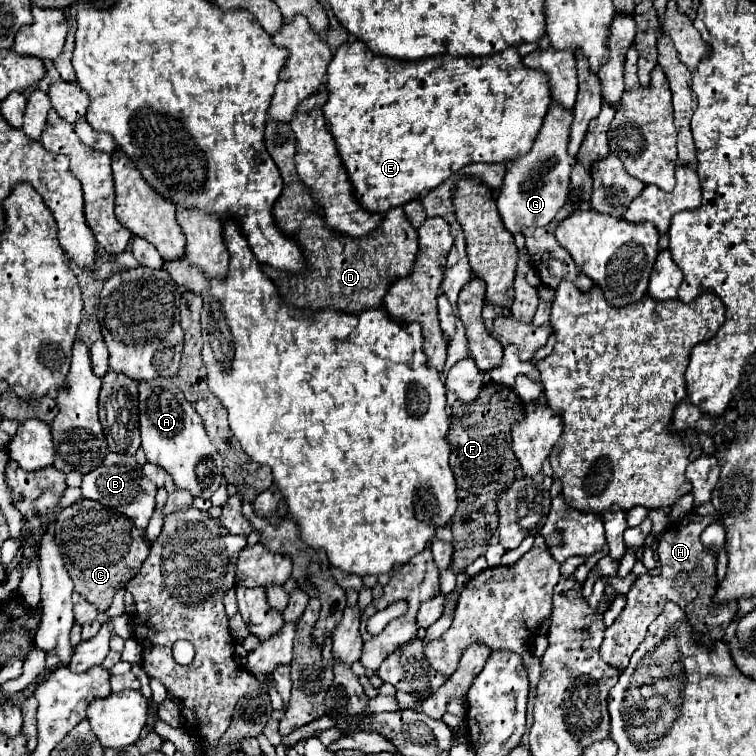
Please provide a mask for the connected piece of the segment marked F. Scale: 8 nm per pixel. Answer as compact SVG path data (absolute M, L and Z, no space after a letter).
M490 381L482 387L478 399L474 401L478 405L472 405L472 409L466 409L460 417L452 417L448 433L448 441L452 445L450 469L456 479L460 501L456 513L450 519L450 527L454 533L454 555L450 571L456 575L462 573L480 555L476 547L488 545L498 529L496 499L504 491L504 487L510 487L518 471L518 459L510 445L510 427L524 417L522 399L508 385Z

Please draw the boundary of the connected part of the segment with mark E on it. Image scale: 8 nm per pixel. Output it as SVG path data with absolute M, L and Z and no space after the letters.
M356 39L338 47L328 67L326 87L328 101L322 107L326 127L336 139L360 205L370 213L406 205L470 163L504 163L526 155L550 107L546 75L528 69L516 47L490 57L438 55L424 61L402 61L374 55Z

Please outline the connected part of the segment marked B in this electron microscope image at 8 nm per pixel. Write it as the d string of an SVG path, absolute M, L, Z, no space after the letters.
M108 453L104 457L104 461L100 463L100 467L96 467L94 471L90 471L82 477L80 489L82 489L82 497L98 501L116 511L122 511L126 517L134 519L140 529L148 527L148 521L150 521L150 517L154 513L154 505L156 505L156 499L154 499L156 487L154 487L154 483L150 483L150 479L146 479L146 475L142 475L142 467L136 463L136 459L132 455Z

